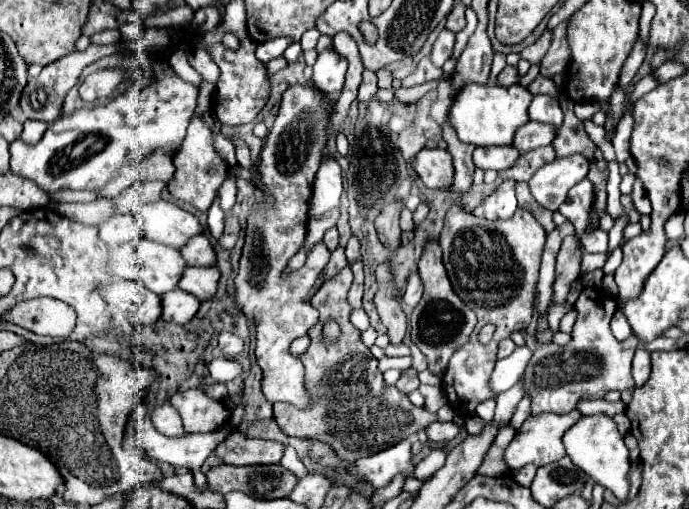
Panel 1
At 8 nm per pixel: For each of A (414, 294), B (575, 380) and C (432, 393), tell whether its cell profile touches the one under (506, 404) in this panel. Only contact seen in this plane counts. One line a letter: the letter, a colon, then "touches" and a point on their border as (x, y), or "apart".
A: apart
B: touches (524, 384)
C: apart

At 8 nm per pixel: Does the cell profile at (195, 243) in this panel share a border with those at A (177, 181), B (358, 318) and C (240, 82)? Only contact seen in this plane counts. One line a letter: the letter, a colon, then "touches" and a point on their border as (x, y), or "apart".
A: apart
B: apart
C: apart

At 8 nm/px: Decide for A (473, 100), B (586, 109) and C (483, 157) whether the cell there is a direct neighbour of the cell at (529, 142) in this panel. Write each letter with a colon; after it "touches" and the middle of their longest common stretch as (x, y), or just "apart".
A: touches (516, 130)
B: apart
C: touches (516, 149)

